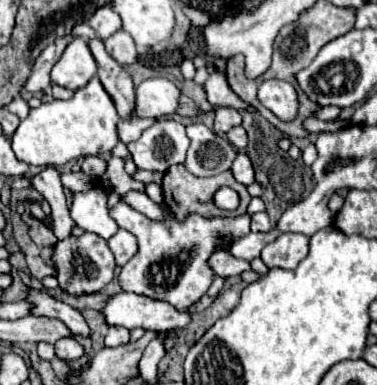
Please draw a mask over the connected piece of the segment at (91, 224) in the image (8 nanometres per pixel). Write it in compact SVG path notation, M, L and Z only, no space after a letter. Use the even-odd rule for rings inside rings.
M93 185L89 191L83 193L73 191L71 219L77 223L77 227L97 233L103 239L113 237L119 229L115 219L109 217L107 191L101 185Z

